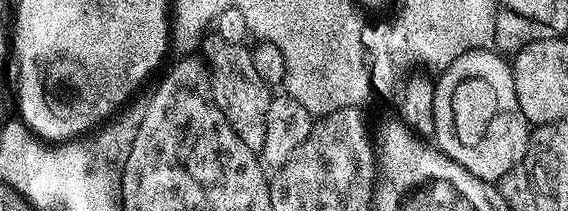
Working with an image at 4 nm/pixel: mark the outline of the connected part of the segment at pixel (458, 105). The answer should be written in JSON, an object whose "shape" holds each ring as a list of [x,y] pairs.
{"shape":[[[472,49],[444,66],[441,78],[436,78],[433,90],[433,124],[435,144],[450,160],[459,163],[471,175],[495,183],[507,171],[522,164],[527,151],[531,122],[523,115],[519,99],[515,95],[515,79],[512,64],[502,54],[489,49]]]}

